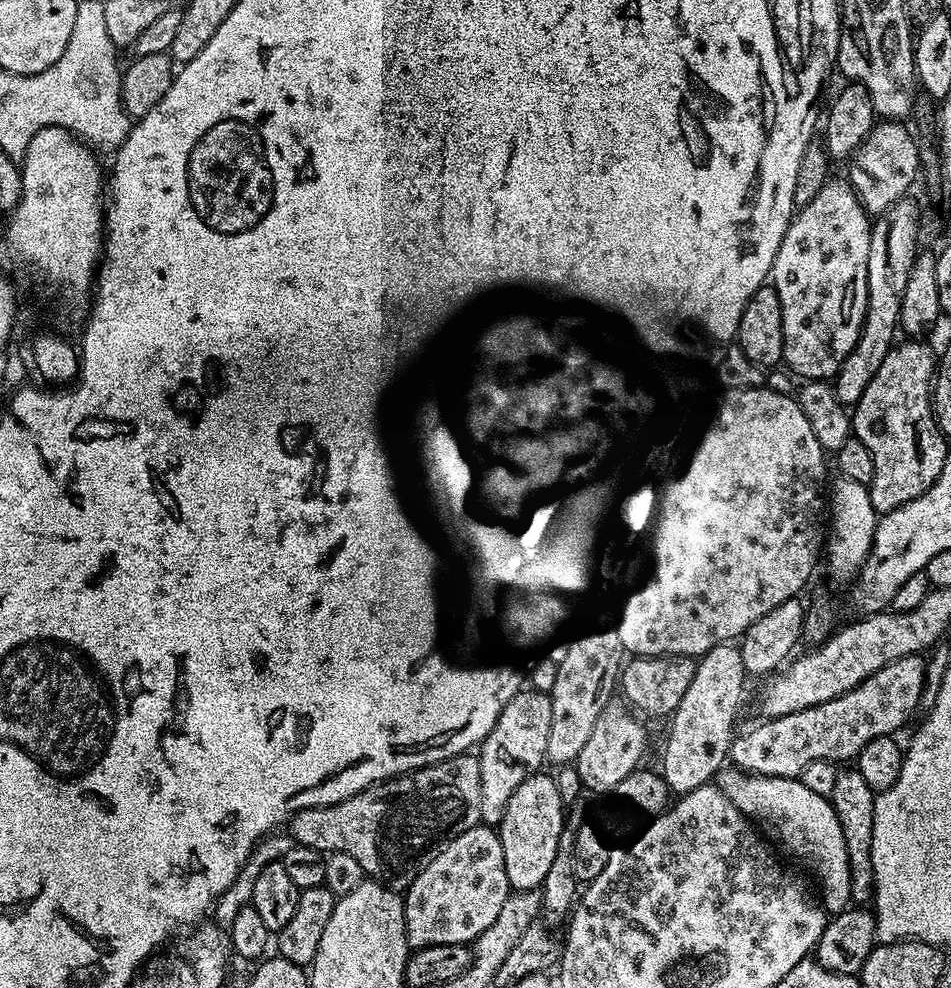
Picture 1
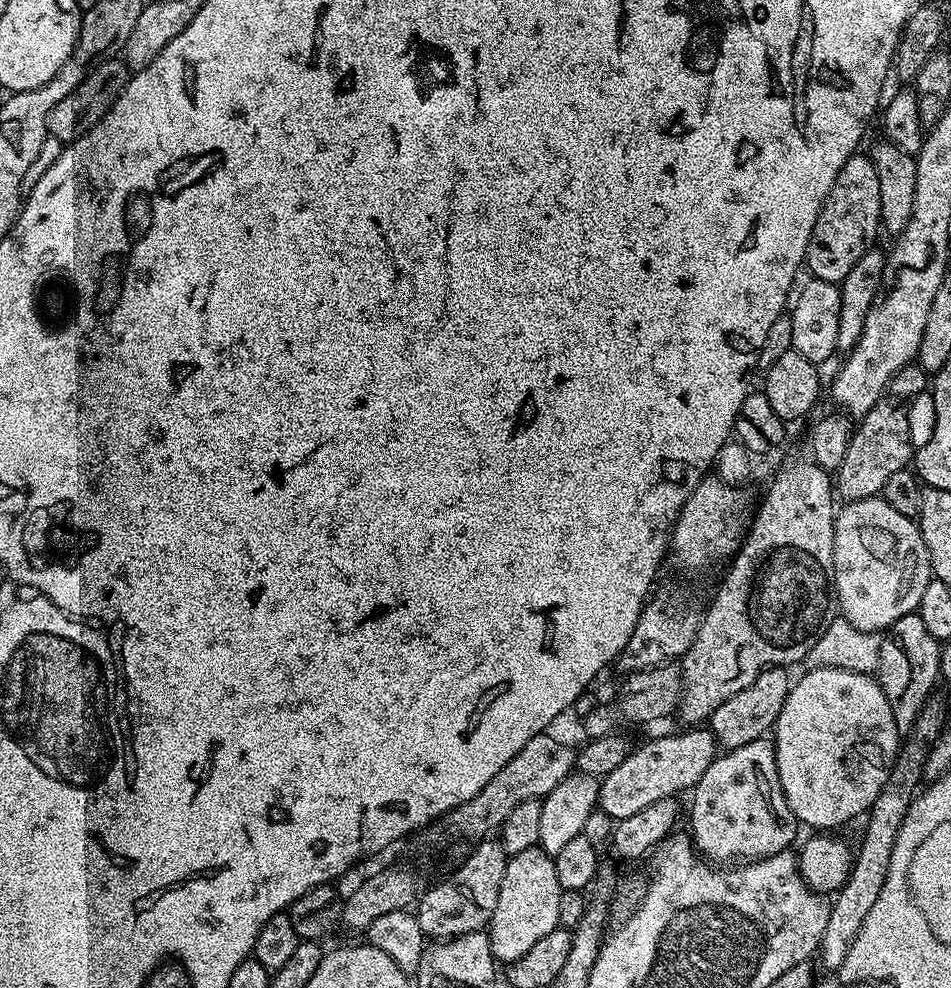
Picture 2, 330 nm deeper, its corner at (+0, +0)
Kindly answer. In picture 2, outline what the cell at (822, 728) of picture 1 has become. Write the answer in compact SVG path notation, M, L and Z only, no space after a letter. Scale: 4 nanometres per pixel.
M761 738L754 742L746 742L746 746L734 748L725 751L723 754L717 755L714 762L710 762L710 770L706 770L706 774L702 774L702 778L696 787L691 789L692 796L692 832L690 838L696 845L697 852L701 856L712 862L747 862L749 860L761 860L767 856L773 856L779 852L787 852L797 843L796 828L798 829L798 821L796 815L790 810L790 806L786 802L786 794L782 790L782 782L778 778L778 766L776 765L776 749L773 741L768 738Z

